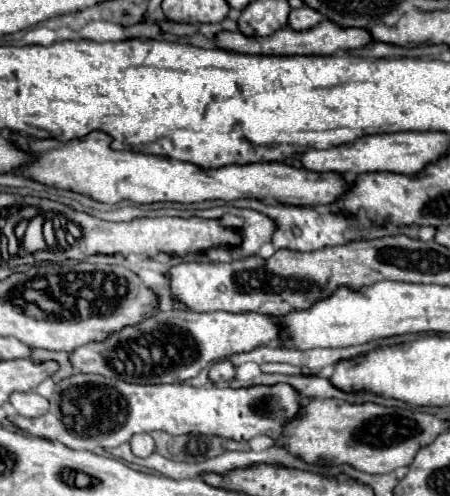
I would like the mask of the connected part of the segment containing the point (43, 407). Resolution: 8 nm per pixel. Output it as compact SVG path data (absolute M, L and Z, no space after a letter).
M13 392L9 402L21 416L41 416L49 408L47 398L35 394L35 392Z

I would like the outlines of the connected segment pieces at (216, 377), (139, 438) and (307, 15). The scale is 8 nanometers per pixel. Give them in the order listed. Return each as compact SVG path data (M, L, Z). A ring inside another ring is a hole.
M221 360L221 362L215 362L211 372L209 372L209 378L215 382L215 384L227 384L235 378L235 364L229 362L229 360Z
M135 434L131 438L131 450L135 456L141 456L141 458L147 458L155 452L155 442L149 434Z
M303 6L303 8L297 8L297 10L291 10L289 14L289 26L293 30L309 30L313 28L315 24L319 24L325 16L321 12L315 12L313 8L309 6Z

